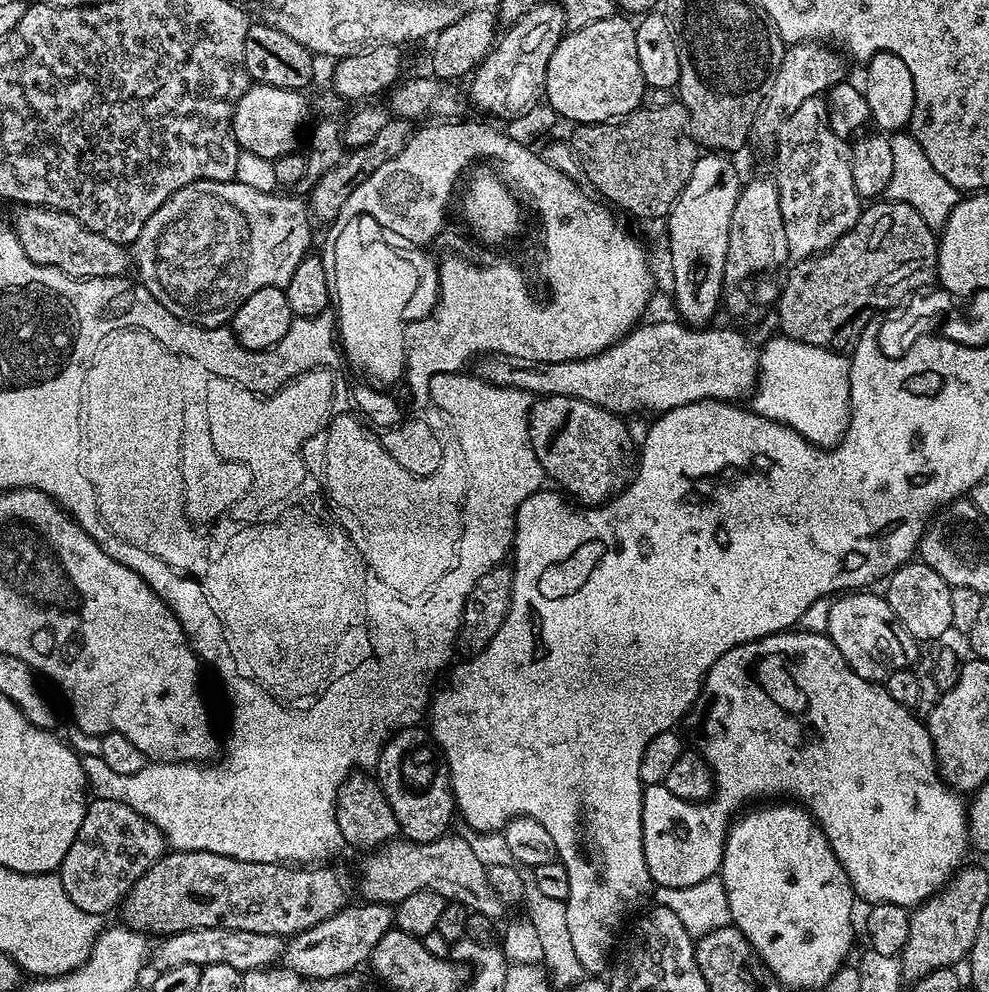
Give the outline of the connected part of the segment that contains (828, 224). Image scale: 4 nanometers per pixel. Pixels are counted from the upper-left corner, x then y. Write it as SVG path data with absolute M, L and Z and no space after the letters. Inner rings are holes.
M812 96L790 118L784 120L780 137L776 139L774 157L776 156L776 172L774 179L780 195L782 222L786 226L786 242L783 247L792 255L793 261L807 260L810 256L818 256L827 252L858 222L862 211L862 201L858 190L854 190L854 174L850 174L852 149L849 141L834 134L828 127L828 105L820 96Z

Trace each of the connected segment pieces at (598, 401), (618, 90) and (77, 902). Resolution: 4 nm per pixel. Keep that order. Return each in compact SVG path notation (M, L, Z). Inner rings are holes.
M671 319L656 320L653 324L641 323L617 344L611 344L598 354L587 356L585 360L567 360L553 364L516 363L499 354L484 354L475 361L474 372L481 380L499 388L517 388L523 392L531 392L536 398L573 396L617 414L632 412L635 408L653 408L653 413L659 414L707 398L734 402L740 398L738 396L747 397L755 389L756 378L760 375L760 354L755 347L752 349L750 345L744 344L742 333L735 332L732 328L712 328L713 326L701 330L679 319Z
M617 14L602 18L602 22L590 22L576 32L568 32L560 39L554 54L550 54L550 66L546 66L544 96L546 102L556 112L557 117L573 120L573 125L601 124L616 120L641 107L645 90L642 66L638 66L638 46L634 43L636 26L631 19Z
M93 799L82 818L82 826L66 850L66 858L60 863L58 875L70 902L78 910L103 917L104 912L119 909L134 884L158 862L166 851L164 833L154 826L138 810L130 810L122 802Z

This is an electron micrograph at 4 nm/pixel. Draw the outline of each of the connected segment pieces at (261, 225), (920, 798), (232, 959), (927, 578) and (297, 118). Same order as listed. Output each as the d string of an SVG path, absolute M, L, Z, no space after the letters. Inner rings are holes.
M195 180L182 186L182 190L175 192L167 204L158 206L158 210L154 210L150 218L146 218L146 226L142 226L142 234L138 234L138 238L130 245L130 260L134 265L134 272L136 268L137 274L140 275L137 276L139 283L143 284L146 290L150 290L150 294L154 294L154 298L158 298L158 302L162 302L162 306L170 310L170 314L178 318L189 320L191 324L201 324L204 328L219 328L227 325L232 319L232 314L240 309L242 302L246 302L246 298L250 298L250 294L263 288L284 289L290 282L290 278L294 278L294 270L298 262L302 262L305 256L309 255L311 248L308 247L312 244L314 224L310 219L305 201L296 194L280 195L276 192L253 190L250 186L242 186L237 180Z
M803 630L775 632L769 636L763 636L761 640L751 640L726 650L726 654L722 654L722 658L718 658L718 662L710 666L704 679L704 688L700 692L699 703L699 708L701 708L698 751L714 774L716 791L712 793L712 799L705 800L703 804L691 804L682 798L674 798L674 794L670 794L662 786L645 787L642 798L642 838L644 839L646 866L652 875L653 885L662 888L698 886L698 882L717 875L720 863L724 861L724 843L734 817L745 806L753 802L764 802L769 798L787 798L811 812L820 829L826 834L838 862L842 862L852 883L853 893L859 899L861 896L862 899L868 900L869 905L900 904L903 908L911 909L921 900L927 900L935 892L940 891L961 867L960 859L963 858L964 851L969 851L970 848L966 800L961 793L948 787L940 776L940 770L936 767L934 746L925 721L915 720L912 717L913 709L903 708L898 702L894 702L894 698L890 698L887 687L883 683L858 678L858 674L854 674L846 658L842 658L838 646L834 646L834 642L827 634Z
M195 928L185 932L174 932L163 937L160 945L154 948L154 964L163 970L187 964L225 964L234 966L239 972L249 972L255 968L266 968L281 959L285 941L274 934L254 934L250 930L233 928Z
M909 562L887 577L887 584L886 599L890 610L894 610L898 622L902 622L902 626L912 635L913 640L936 640L939 636L953 631L950 607L953 587L944 581L938 570L926 566L923 562Z
M253 83L238 98L236 109L232 111L232 133L236 143L241 149L250 154L258 154L258 158L267 160L277 160L280 156L285 156L287 152L297 151L296 135L300 132L300 123L304 120L304 100L299 91L291 92L278 86L266 86L265 84Z

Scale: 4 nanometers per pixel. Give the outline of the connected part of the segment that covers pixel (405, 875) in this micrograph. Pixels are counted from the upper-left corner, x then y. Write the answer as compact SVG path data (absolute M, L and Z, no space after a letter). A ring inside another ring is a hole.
M445 834L439 840L415 844L407 838L397 838L373 851L364 864L360 888L368 902L395 906L410 894L430 890L445 901L465 904L469 912L486 914L494 922L506 912L506 905L494 894L488 881L488 868L470 850L463 835Z

